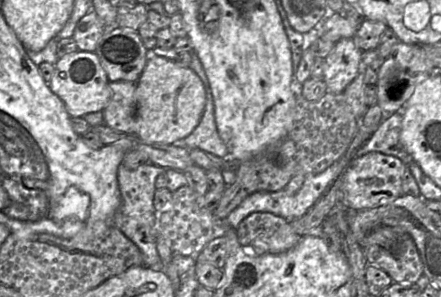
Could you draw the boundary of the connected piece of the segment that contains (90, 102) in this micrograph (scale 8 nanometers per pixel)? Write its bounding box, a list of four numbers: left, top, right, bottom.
[50,50,111,118]

